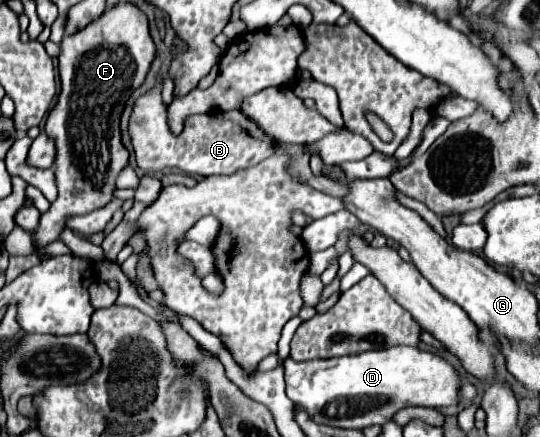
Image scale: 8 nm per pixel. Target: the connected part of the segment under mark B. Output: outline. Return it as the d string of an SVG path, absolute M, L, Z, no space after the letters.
M161 81L135 101L129 131L133 149L137 153L137 165L147 173L157 173L163 167L177 167L193 177L231 175L237 169L257 165L273 153L273 139L269 139L241 111L187 117L181 135L175 137L167 127L167 105L161 101Z

